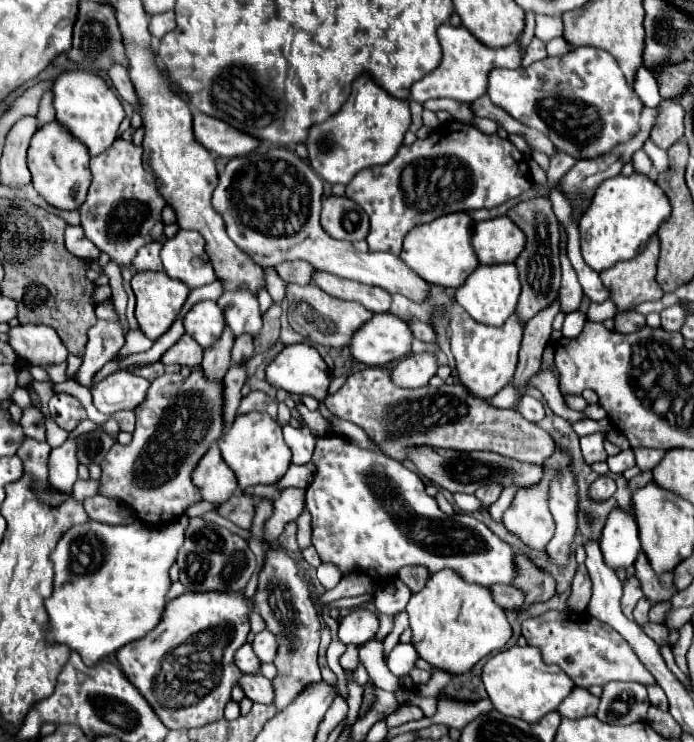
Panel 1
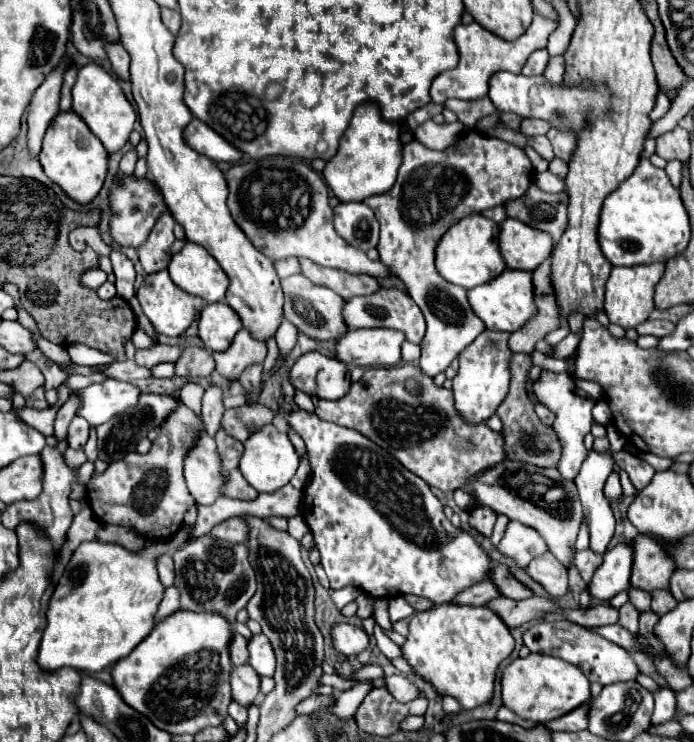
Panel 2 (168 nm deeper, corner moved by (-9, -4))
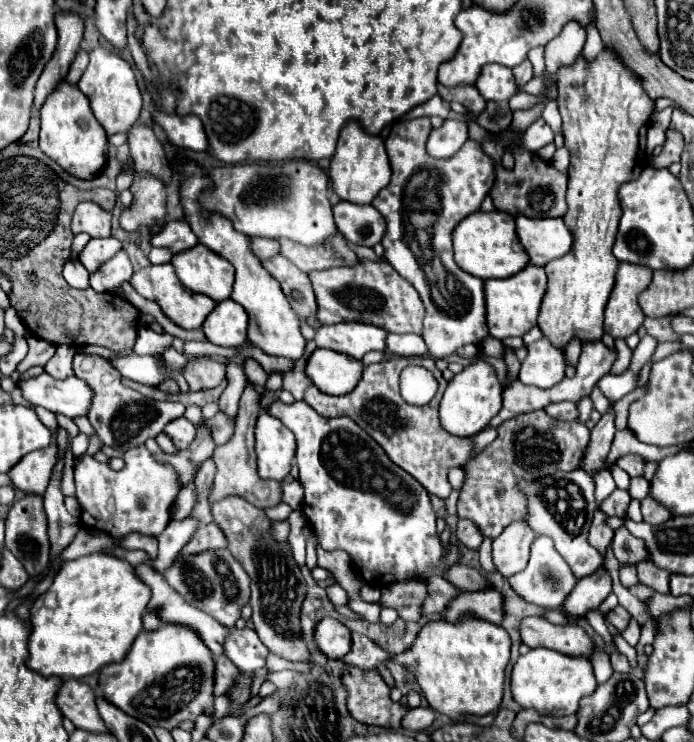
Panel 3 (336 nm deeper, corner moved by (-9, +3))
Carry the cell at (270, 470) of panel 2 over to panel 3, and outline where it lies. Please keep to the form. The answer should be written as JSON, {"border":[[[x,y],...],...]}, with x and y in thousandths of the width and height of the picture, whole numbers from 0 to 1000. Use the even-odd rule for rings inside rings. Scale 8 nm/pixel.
{"border":[[[378,555],[369,569],[369,615],[375,644],[406,650],[418,636],[427,609],[421,582],[386,555]]]}

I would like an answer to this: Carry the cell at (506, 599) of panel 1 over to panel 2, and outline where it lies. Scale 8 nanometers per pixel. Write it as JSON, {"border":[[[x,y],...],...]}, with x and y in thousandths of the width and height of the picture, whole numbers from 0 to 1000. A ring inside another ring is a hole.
{"border":[[[686,786],[686,788],[674,791],[671,796],[663,796],[648,813],[692,818],[692,815],[703,813],[712,805],[720,805],[720,799],[715,799],[715,794],[709,791],[709,786]]]}

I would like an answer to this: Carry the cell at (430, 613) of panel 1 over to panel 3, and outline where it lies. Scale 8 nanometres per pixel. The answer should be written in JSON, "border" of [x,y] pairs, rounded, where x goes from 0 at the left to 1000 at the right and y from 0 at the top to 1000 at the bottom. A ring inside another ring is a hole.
{"border":[[[669,827],[660,838],[646,838],[640,833],[614,838],[594,871],[582,879],[559,887],[582,900],[599,906],[599,919],[620,954],[648,965],[651,970],[666,970],[663,962],[706,962],[715,960],[726,935],[726,903],[735,892],[735,857],[718,841],[703,841],[683,827]]]}

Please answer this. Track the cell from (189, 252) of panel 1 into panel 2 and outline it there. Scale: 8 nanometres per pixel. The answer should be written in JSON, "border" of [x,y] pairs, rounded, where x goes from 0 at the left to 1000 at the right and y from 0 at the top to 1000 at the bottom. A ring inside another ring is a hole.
{"border":[[[268,327],[242,354],[248,379],[274,398],[291,400],[297,408],[323,406],[329,373],[311,349],[282,327]]]}

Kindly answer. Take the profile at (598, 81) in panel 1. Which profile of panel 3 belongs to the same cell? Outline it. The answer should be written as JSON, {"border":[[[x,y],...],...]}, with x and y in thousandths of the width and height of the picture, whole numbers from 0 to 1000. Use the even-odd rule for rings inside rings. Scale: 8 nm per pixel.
{"border":[[[700,86],[686,108],[686,119],[697,129],[697,135],[712,135],[712,137],[735,135],[749,121],[744,105],[738,102],[738,94],[720,86]]]}

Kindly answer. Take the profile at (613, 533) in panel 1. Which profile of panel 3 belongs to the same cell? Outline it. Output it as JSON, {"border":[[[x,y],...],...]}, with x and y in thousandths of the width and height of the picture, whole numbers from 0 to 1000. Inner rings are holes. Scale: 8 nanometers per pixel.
{"border":[[[865,765],[865,771],[856,771],[853,776],[841,776],[833,782],[827,795],[816,806],[813,819],[824,833],[839,830],[844,827],[844,822],[862,819],[879,798],[882,798],[879,771],[873,765]]]}

